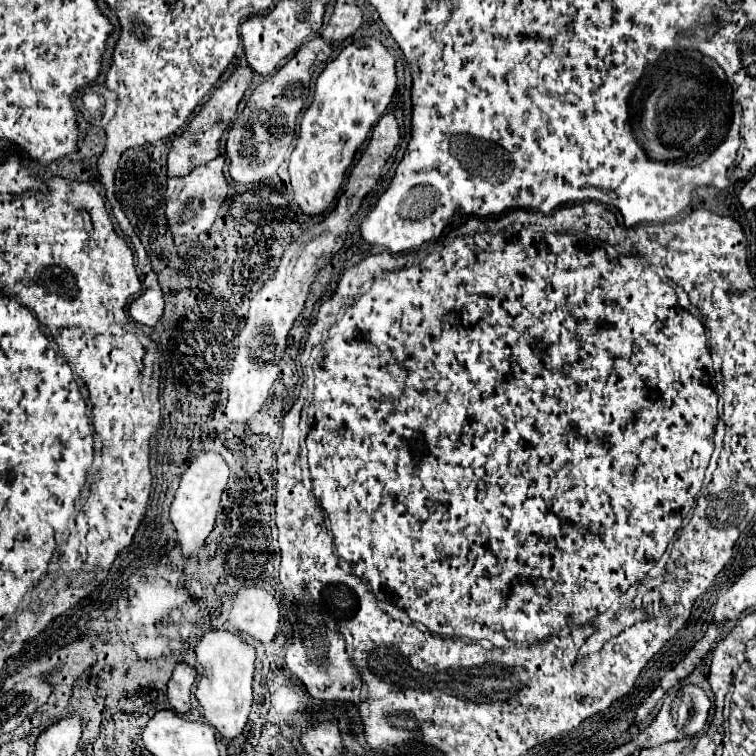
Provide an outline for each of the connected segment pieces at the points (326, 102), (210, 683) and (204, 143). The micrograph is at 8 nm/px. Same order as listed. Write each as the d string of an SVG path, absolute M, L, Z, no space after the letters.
M359 38L345 46L315 80L315 96L303 112L295 150L289 158L289 176L295 200L305 214L321 214L339 196L345 172L369 130L385 114L397 86L395 58L377 38Z
M207 630L197 642L197 662L203 678L197 684L195 696L205 710L207 722L225 738L235 738L243 732L253 702L253 662L255 646L229 630Z
M239 66L239 68L235 68L231 72L231 76L221 86L217 86L211 92L211 96L203 104L203 108L189 120L189 124L173 140L173 146L171 146L169 158L167 158L167 176L169 178L173 178L173 176L187 176L195 166L207 164L209 160L219 156L221 134L231 124L231 118L237 112L237 104L243 98L245 90L249 88L251 78L253 78L253 70L249 66Z

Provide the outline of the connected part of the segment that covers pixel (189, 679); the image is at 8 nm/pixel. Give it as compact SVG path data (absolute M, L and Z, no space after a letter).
M179 662L173 670L173 676L169 680L169 690L167 690L167 698L171 702L171 706L175 708L175 712L185 714L191 708L191 686L197 678L197 670L185 662Z

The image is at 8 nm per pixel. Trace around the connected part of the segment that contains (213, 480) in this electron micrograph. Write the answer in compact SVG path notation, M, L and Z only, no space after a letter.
M201 452L197 458L193 458L189 468L181 476L181 484L171 504L171 522L179 534L183 554L195 554L203 548L205 538L209 536L215 524L215 516L219 512L221 494L225 490L227 480L229 480L229 466L223 460L223 456L215 452Z

